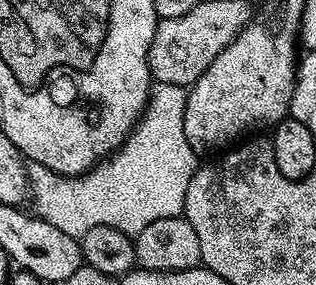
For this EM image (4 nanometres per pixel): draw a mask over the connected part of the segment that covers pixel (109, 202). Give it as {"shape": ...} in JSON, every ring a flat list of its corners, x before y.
{"shape":[[156,83,144,108,142,118,137,122,128,140,108,158,96,164,84,175,59,175,37,163,28,167,30,203,36,206,35,214,41,219,62,229,63,233,79,237,95,227,118,229,135,237,146,229,146,225,166,217,181,217,184,214,186,189,190,189,190,177,194,177,198,166,198,153,186,141,186,101,188,91,178,85]]}

